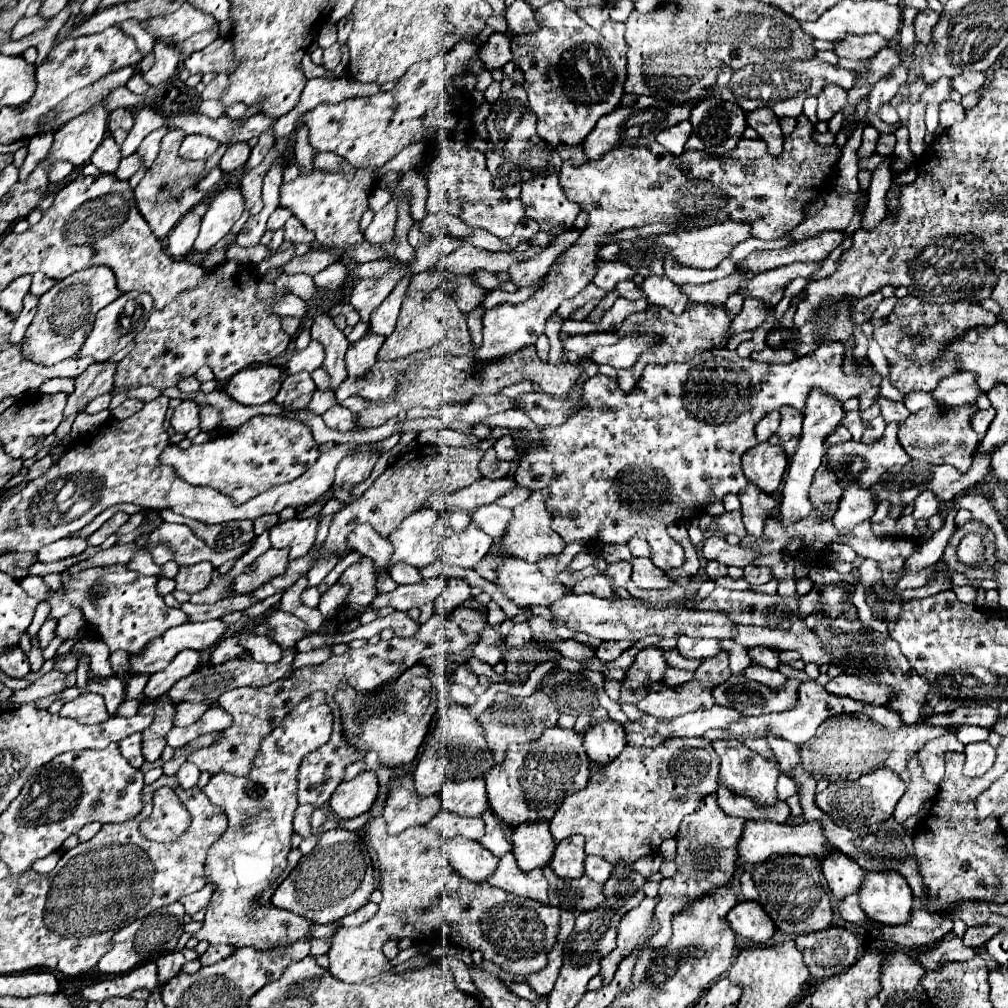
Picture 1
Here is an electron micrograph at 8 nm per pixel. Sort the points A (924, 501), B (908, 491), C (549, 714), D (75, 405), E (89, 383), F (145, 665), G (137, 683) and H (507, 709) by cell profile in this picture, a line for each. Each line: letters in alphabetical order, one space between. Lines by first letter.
A
B
C H
D E
F
G

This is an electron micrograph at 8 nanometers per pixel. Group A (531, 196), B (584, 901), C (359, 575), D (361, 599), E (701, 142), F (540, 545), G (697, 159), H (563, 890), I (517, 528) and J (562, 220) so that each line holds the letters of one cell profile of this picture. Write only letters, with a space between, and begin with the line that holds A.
A J
B H
C D
E
F I
G

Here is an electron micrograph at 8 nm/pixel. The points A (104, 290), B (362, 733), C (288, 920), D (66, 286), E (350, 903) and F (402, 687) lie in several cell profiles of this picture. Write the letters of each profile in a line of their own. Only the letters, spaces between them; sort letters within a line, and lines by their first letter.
A D
B F
C
E

